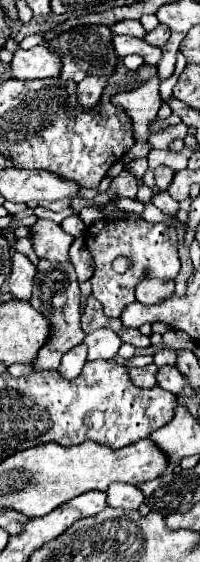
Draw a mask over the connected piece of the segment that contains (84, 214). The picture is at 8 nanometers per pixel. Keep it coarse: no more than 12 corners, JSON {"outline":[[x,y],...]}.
{"outline":[[85,207],[79,218],[87,226],[104,217],[95,207]]}

